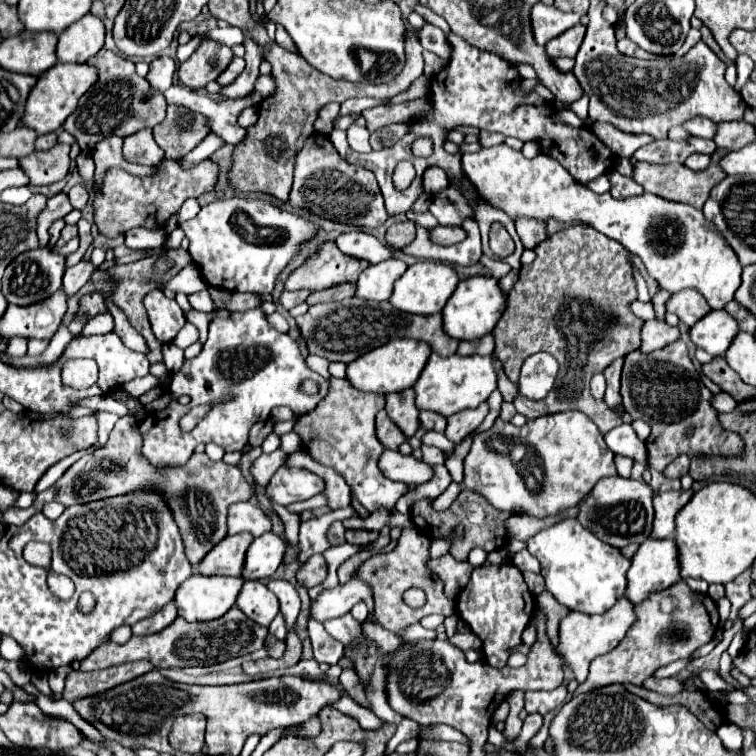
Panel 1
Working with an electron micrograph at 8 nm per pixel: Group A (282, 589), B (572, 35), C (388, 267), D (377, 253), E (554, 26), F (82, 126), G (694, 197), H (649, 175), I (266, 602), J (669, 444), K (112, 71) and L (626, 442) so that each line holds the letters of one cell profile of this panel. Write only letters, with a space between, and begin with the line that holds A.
A
B
C
D
E
F K
G H
I
J
L

